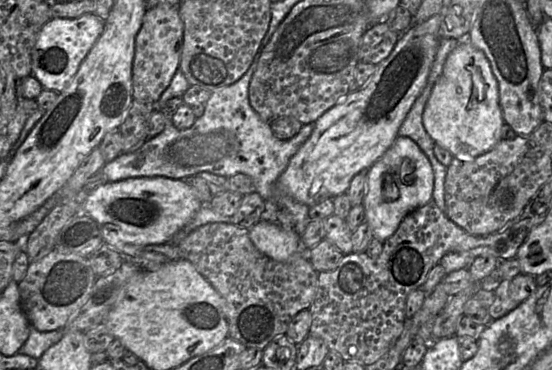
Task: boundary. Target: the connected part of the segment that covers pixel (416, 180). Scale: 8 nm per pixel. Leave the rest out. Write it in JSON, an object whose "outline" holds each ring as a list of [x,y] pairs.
{"outline":[[[397,136],[391,147],[367,173],[367,193],[362,204],[373,238],[385,242],[409,213],[432,200],[433,190],[434,172],[428,157],[415,141]]]}

